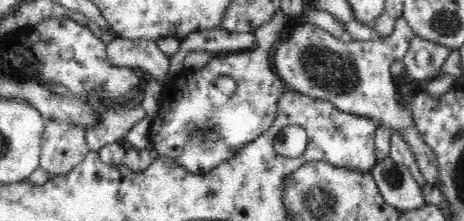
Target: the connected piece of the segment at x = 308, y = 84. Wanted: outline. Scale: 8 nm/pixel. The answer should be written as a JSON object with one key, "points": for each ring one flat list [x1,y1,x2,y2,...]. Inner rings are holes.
{"points":[[399,16,399,18,395,19,395,30,393,30,393,34,389,38,374,41,341,41,321,28,308,23,293,23,292,25,293,29,295,29,293,34,287,40,280,40,274,46,271,56,275,72,286,84,287,89,328,101,343,113,367,116,374,120,378,126,387,127,391,131,401,133,403,139,409,143,417,158,418,167,422,172,423,178,431,186,438,189,439,169,435,153,429,149,429,145,426,142,423,142,422,136,415,126,412,110,399,102,396,85,391,75,391,64,395,60,403,60,411,40,416,36,404,16]]}

